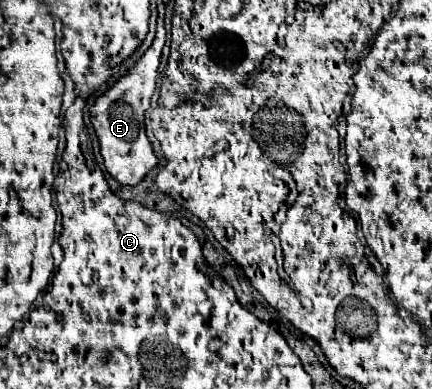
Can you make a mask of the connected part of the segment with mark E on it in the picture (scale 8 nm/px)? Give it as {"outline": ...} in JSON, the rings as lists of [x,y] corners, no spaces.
{"outline":[[[159,17],[157,23],[157,35],[153,45],[145,51],[145,55],[131,67],[133,73],[123,75],[107,93],[103,93],[95,105],[91,107],[91,123],[95,127],[95,133],[99,137],[101,155],[105,159],[105,169],[109,175],[119,181],[121,185],[137,185],[145,179],[145,175],[157,167],[159,159],[145,135],[145,111],[149,109],[149,99],[155,91],[157,81],[157,69],[161,61],[161,49],[163,49],[163,17]]]}

